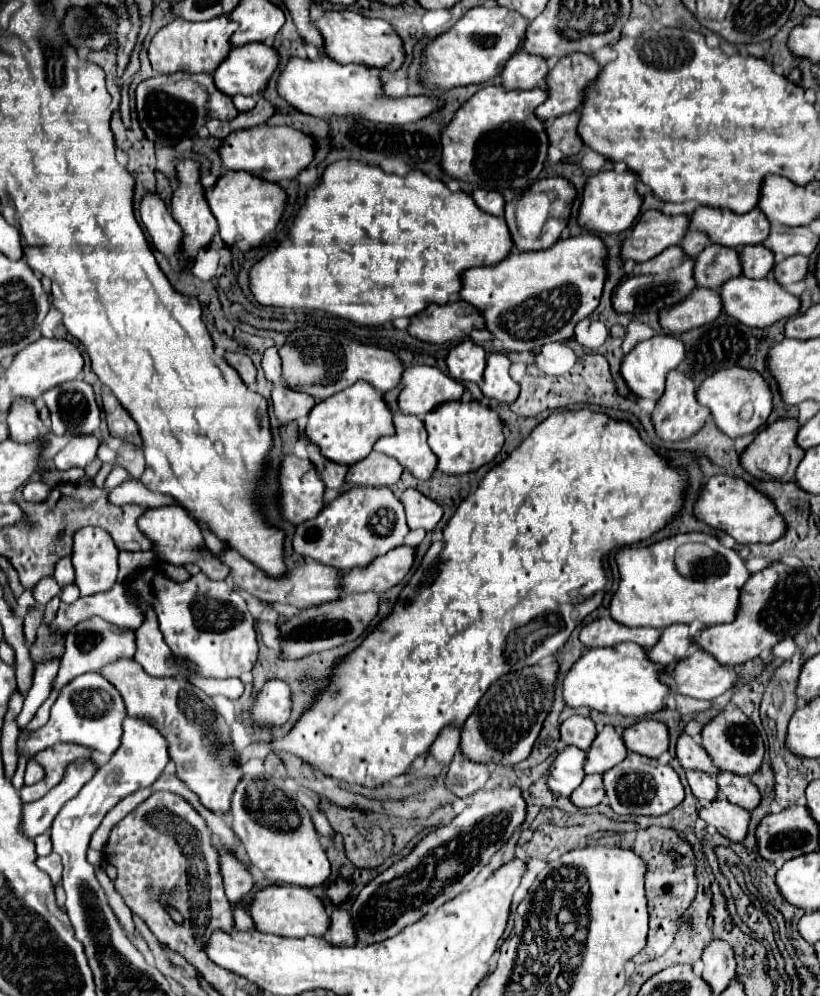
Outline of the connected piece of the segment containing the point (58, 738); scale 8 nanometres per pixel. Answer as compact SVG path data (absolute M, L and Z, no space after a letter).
M87 672L73 678L73 682L61 688L57 702L51 706L49 722L37 732L33 732L29 738L19 738L17 750L25 752L25 756L31 758L35 752L49 748L57 742L73 742L111 756L121 740L123 718L125 704L121 700L121 694L99 672Z

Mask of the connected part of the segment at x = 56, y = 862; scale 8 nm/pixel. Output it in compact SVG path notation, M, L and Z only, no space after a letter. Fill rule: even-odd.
M51 852L49 856L43 856L43 858L37 858L37 868L43 870L45 874L49 874L51 882L53 882L53 888L61 882L61 870L63 870L63 864L61 864L61 858L59 854Z

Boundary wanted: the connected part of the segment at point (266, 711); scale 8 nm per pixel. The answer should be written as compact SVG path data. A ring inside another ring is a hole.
M271 678L243 712L253 728L281 728L291 716L291 688L285 680Z

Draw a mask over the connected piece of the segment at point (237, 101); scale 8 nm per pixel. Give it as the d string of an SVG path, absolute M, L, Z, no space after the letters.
M237 95L233 97L233 103L239 112L249 111L256 105L252 96Z

